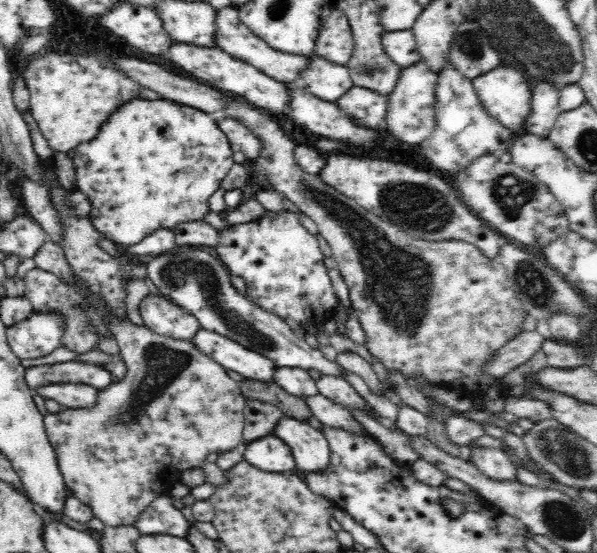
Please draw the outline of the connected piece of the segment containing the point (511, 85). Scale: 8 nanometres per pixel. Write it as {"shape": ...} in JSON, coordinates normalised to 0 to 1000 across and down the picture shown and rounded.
{"shape":[[[864,118],[851,121],[834,121],[827,130],[791,146],[792,157],[799,165],[806,190],[826,212],[843,233],[848,233],[861,250],[888,241],[886,221],[893,210],[893,166],[889,161],[891,145],[874,125]]]}

